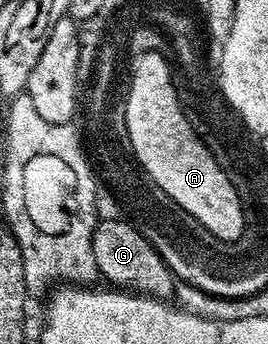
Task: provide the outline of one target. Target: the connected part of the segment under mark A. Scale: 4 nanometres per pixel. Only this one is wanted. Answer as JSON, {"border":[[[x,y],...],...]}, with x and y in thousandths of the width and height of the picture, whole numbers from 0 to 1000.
{"border":[[[582,145],[515,157],[493,172],[493,227],[470,279],[466,346],[489,395],[496,456],[757,663],[772,663],[836,703],[881,703],[910,674],[910,622],[892,570],[851,520],[847,503],[806,471],[772,419],[746,401],[716,352],[672,308],[646,241],[646,209],[627,166]]]}

